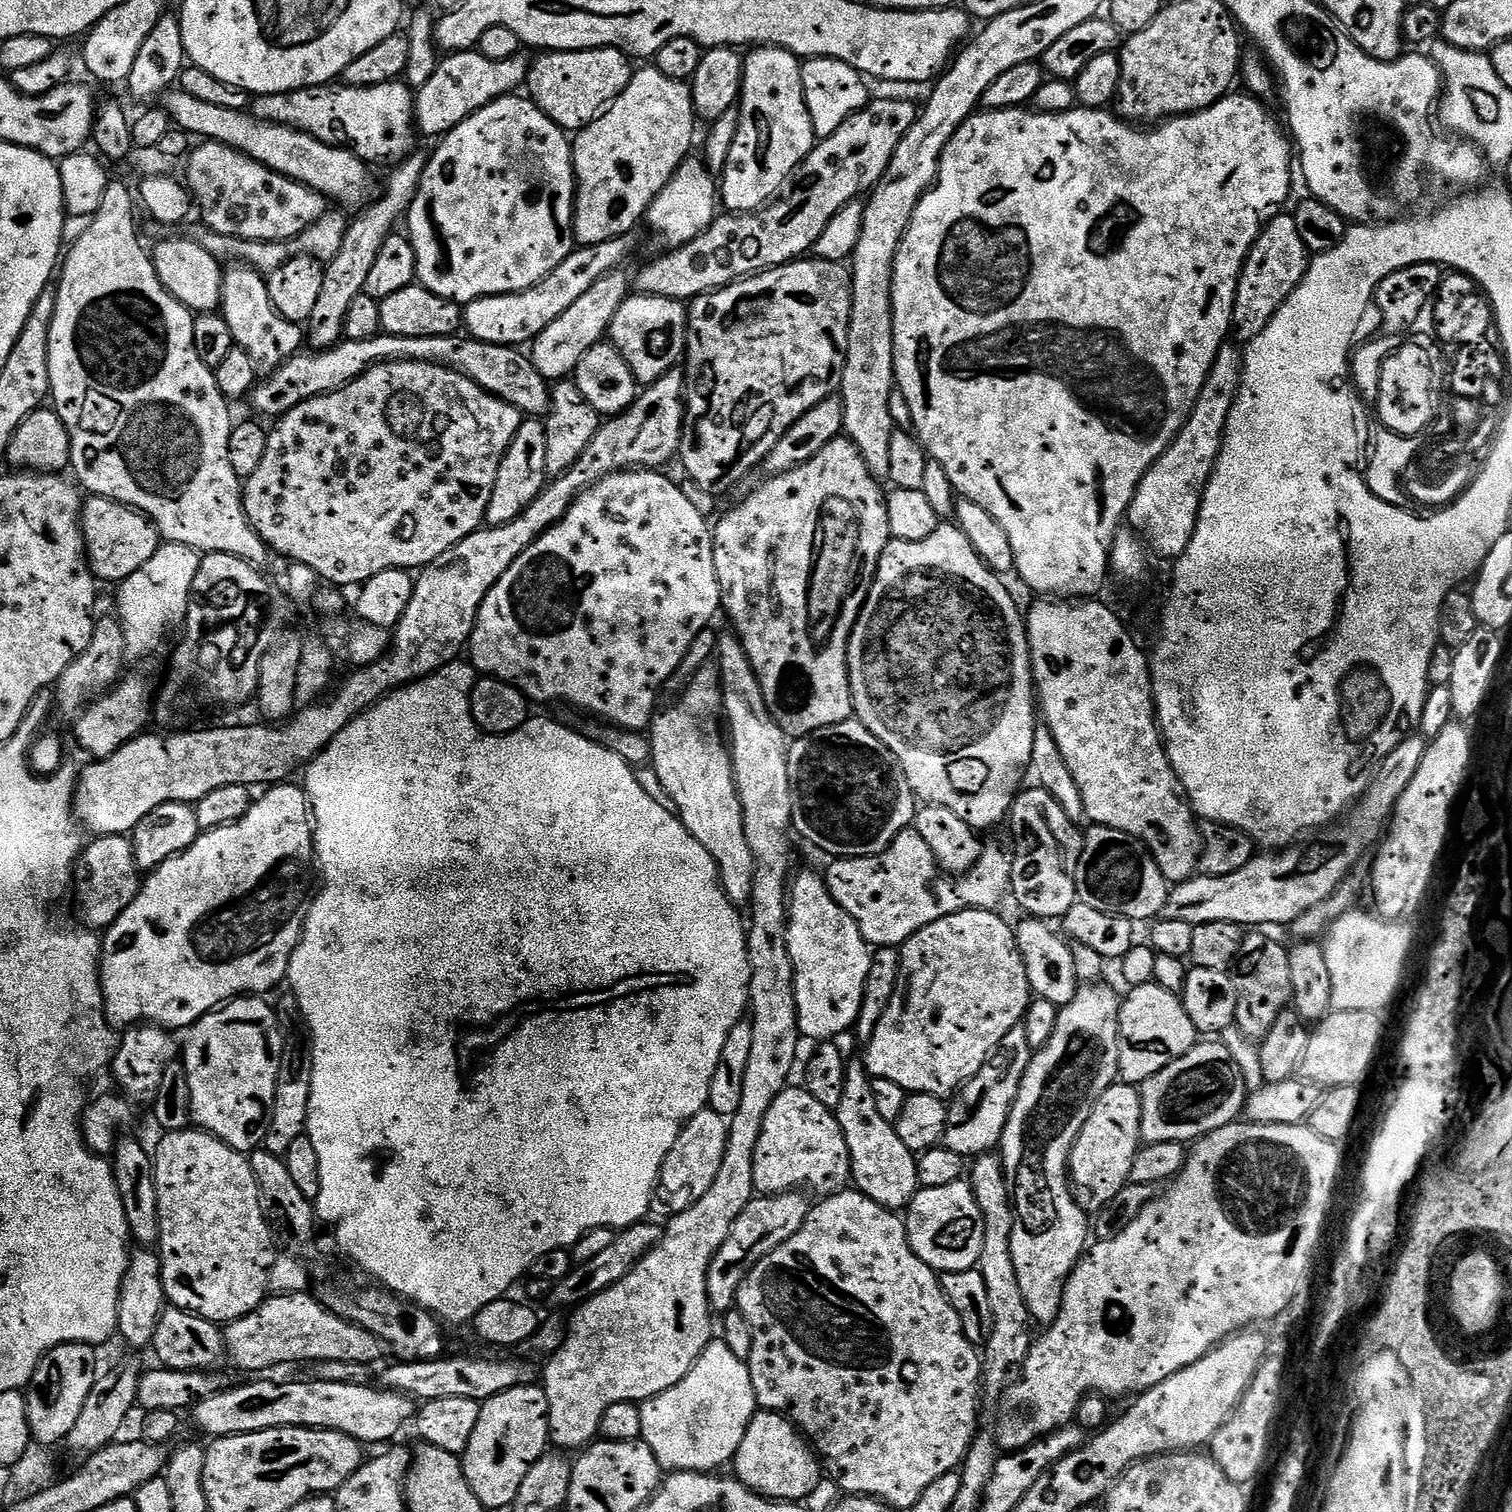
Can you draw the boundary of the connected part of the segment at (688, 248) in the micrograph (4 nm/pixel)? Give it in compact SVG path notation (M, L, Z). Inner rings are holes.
M873 99L862 111L846 118L846 122L842 122L842 126L834 130L834 134L823 137L764 207L757 212L717 215L708 229L698 234L698 238L673 247L665 256L656 256L649 264L644 265L640 273L634 276L635 291L641 296L691 302L697 296L717 292L720 288L733 284L735 280L755 276L757 272L764 272L767 268L777 268L807 257L815 249L816 242L830 222L830 218L834 218L834 214L838 214L838 210L842 210L849 202L860 200L875 188L882 174L890 166L890 158L894 158L898 142L906 138L910 126L914 126L917 115L917 105L912 105L908 100Z

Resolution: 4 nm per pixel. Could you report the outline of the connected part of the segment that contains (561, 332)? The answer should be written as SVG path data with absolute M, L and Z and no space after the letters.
M624 270L608 272L598 282L594 282L594 286L590 286L590 290L586 290L586 294L582 294L582 298L578 298L578 302L574 302L574 306L562 314L562 318L554 318L554 322L550 322L550 326L546 326L546 330L542 330L542 334L531 341L530 355L538 374L542 374L549 382L571 377L578 362L582 362L582 354L586 354L590 346L605 339L612 327L614 314L629 295L630 276Z

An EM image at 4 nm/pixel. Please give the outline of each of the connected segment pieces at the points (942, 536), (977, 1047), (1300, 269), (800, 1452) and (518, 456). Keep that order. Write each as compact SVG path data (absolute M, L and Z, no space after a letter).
M941 523L940 527L934 530L934 534L930 534L930 538L922 538L922 542L889 539L884 553L880 555L876 576L872 579L860 617L852 627L852 637L848 639L848 677L852 687L855 719L864 724L866 730L874 734L874 738L881 740L892 751L916 797L924 804L937 804L946 806L946 810L954 810L954 814L958 814L962 822L977 830L992 828L1003 816L1005 819L1011 813L1016 794L1025 783L1024 771L1027 773L1030 768L1031 750L1038 725L1026 620L1022 612L1016 609L1007 586L1000 580L1003 579L981 562L980 556L970 546L964 532L955 523Z
M967 908L961 912L950 914L938 922L930 922L930 926L918 930L905 944L899 945L898 951L900 973L892 995L890 1018L878 1021L872 1035L867 1037L868 1049L865 1050L864 1057L862 1057L864 1069L868 1071L869 1077L890 1078L890 1082L898 1082L898 1086L902 1086L904 1091L909 1094L925 1092L941 1098L951 1097L960 1085L966 1083L974 1074L978 1074L978 1070L982 1070L982 1066L988 1062L988 1057L1000 1047L1002 1038L1006 1038L1006 1034L1010 1034L1010 1030L1023 1021L1024 1013L1028 1011L1028 1005L1033 999L1034 993L1028 981L1024 959L1016 945L1013 925L1004 920L999 911L986 908Z
M1291 214L1275 216L1265 223L1260 237L1244 259L1238 278L1232 311L1232 332L1237 336L1237 341L1247 342L1258 338L1258 334L1270 326L1270 318L1276 316L1282 302L1290 298L1290 294L1308 273L1309 263L1310 253L1298 234L1298 225Z
M757 1411L734 1457L735 1479L777 1502L804 1502L822 1479L822 1465L795 1424L778 1412Z
M528 418L520 425L514 434L502 462L498 466L498 478L494 478L494 490L490 494L490 502L486 506L484 515L487 527L497 528L503 524L514 522L538 498L549 479L546 470L546 430L545 421L540 418Z

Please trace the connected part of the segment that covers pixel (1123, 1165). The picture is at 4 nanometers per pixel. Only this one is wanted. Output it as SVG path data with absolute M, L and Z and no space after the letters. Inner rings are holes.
M1123 1082L1111 1084L1094 1102L1090 1118L1086 1118L1078 1138L1072 1143L1072 1153L1068 1155L1070 1189L1076 1205L1086 1214L1095 1214L1102 1206L1106 1206L1106 1202L1110 1202L1110 1198L1114 1198L1114 1194L1118 1194L1118 1190L1129 1183L1130 1166L1134 1166L1134 1158L1141 1147L1139 1091L1133 1085Z

